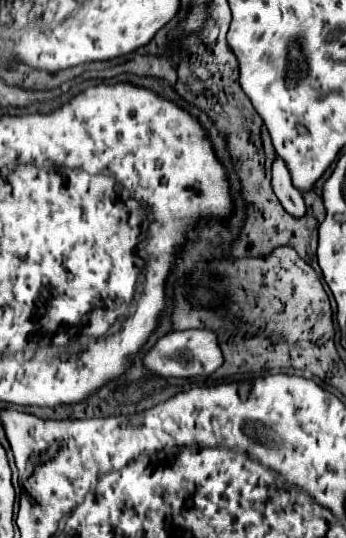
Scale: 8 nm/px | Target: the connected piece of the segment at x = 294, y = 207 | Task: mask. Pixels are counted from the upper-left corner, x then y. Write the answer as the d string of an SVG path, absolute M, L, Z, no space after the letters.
M276 156L274 164L272 164L272 188L274 188L276 198L280 200L280 204L284 206L284 210L288 214L292 214L296 218L304 216L306 208L304 208L302 192L298 192L298 188L294 188L286 162L280 156Z

